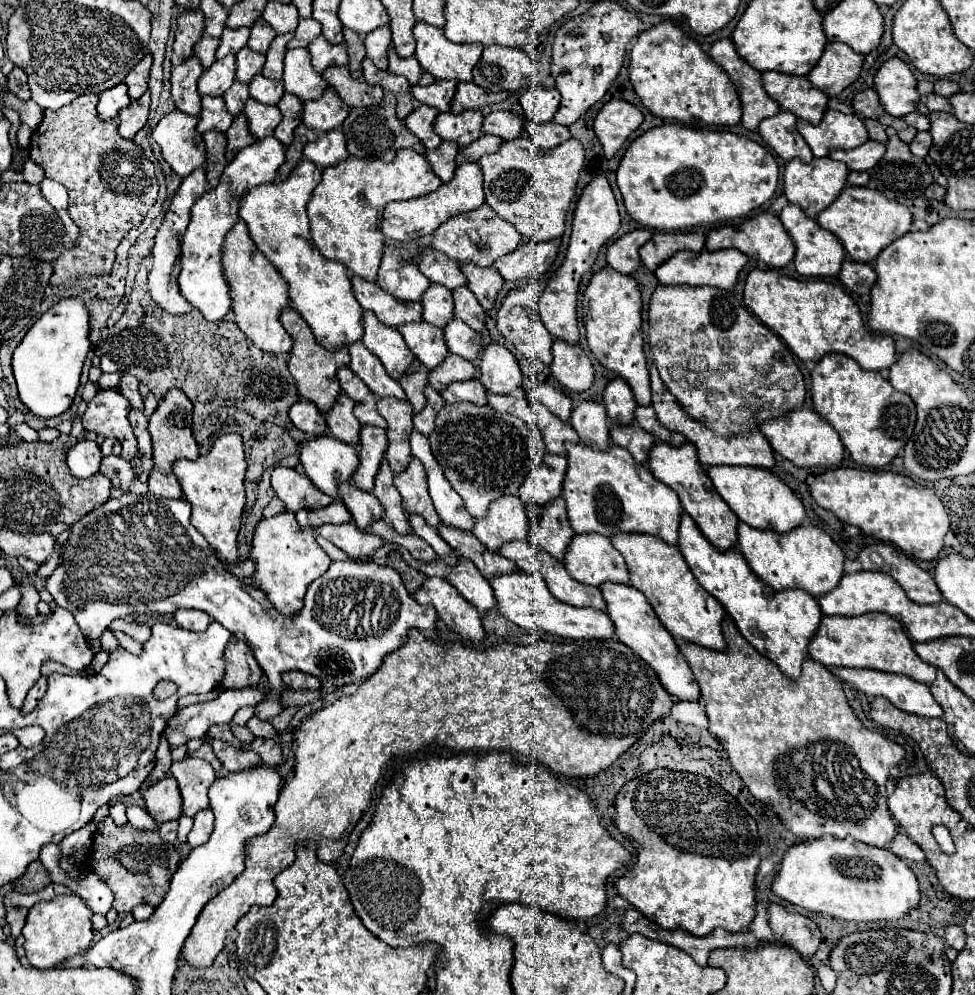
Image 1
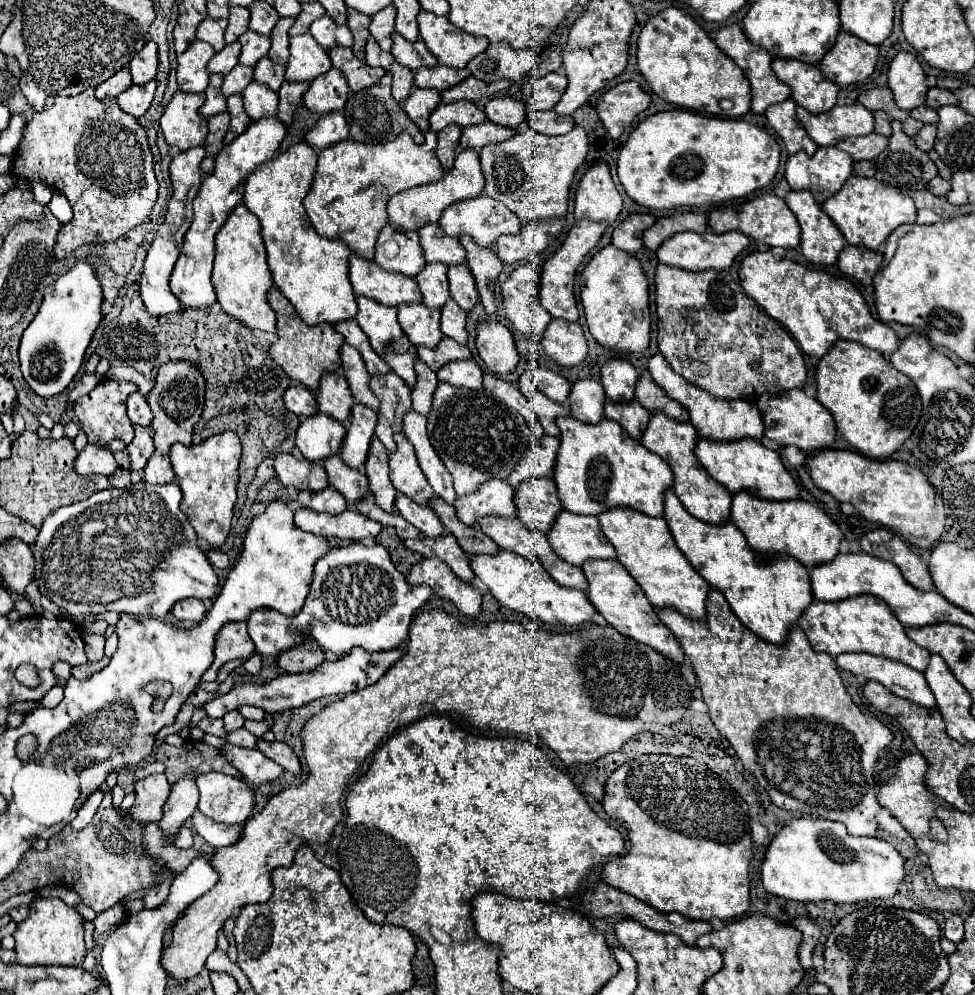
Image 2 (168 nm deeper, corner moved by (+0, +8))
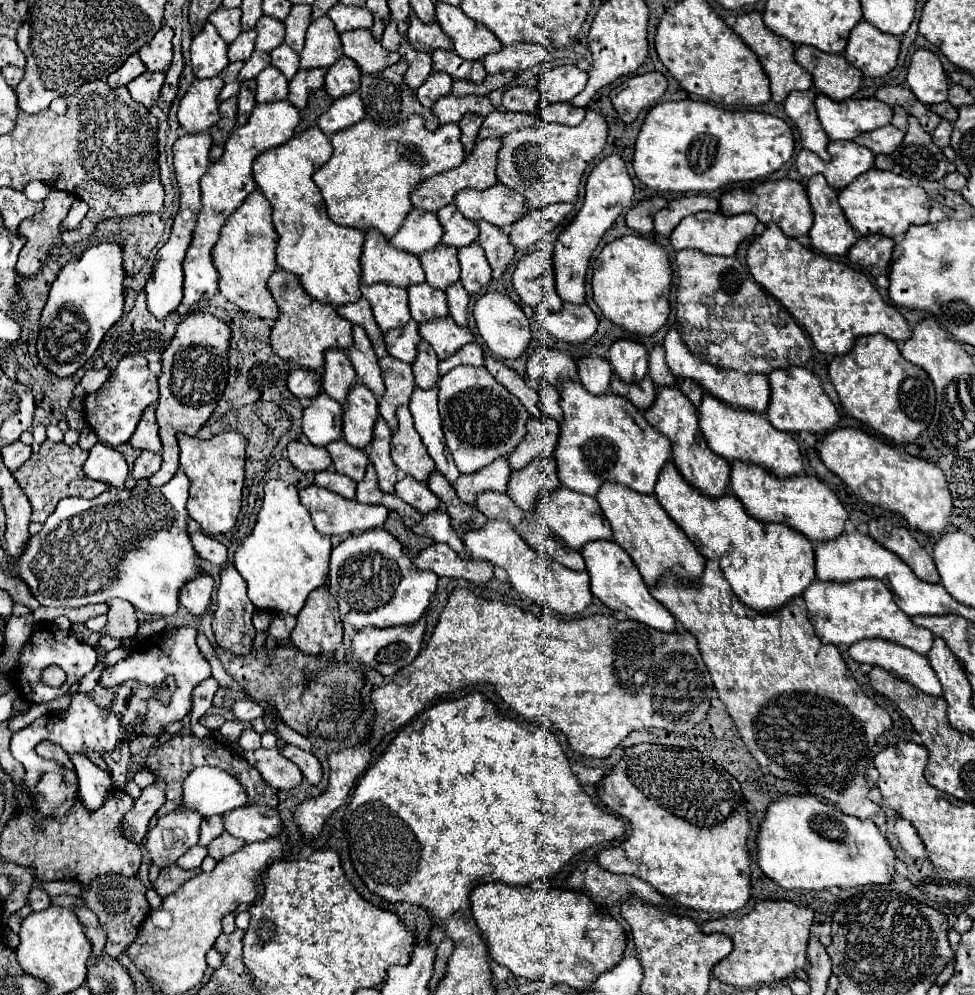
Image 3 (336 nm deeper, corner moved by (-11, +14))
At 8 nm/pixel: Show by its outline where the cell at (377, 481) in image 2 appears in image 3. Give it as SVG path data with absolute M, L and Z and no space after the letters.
M378 418L374 426L374 440L368 448L368 456L378 472L378 484L382 492L394 492L394 484L398 480L396 478L398 470L390 458L390 440L392 440L392 432L388 424L384 424L384 420Z

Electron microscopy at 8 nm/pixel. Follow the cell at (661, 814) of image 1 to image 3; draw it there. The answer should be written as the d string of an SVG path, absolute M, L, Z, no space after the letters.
M636 744L600 782L598 794L604 806L630 822L632 834L618 846L598 854L600 866L612 874L630 874L646 880L666 898L694 910L730 914L750 900L750 850L748 810L740 784L722 766L700 750L666 750L662 744Z

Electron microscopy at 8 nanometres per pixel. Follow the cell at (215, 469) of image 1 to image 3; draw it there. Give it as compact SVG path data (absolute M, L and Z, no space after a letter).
M222 432L212 436L210 440L180 434L178 444L180 444L180 468L190 478L190 498L186 506L190 518L196 520L208 536L230 532L240 514L248 440L244 440L244 436L236 432Z

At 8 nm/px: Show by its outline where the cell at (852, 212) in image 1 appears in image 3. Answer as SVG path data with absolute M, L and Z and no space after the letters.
M868 170L862 176L858 176L852 184L848 184L844 190L838 192L838 202L850 222L850 226L862 234L882 234L888 238L896 238L908 230L912 224L926 224L928 222L928 210L930 200L922 186L912 184L908 178L884 172L884 170Z

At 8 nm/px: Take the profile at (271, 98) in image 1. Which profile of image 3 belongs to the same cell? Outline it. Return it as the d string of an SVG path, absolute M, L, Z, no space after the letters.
M280 44L278 48L274 48L270 52L270 58L272 58L272 66L276 66L288 80L298 72L298 60L300 56L286 44Z

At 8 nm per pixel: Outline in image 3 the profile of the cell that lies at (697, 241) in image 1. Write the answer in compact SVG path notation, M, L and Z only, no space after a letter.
M692 194L670 200L670 204L654 216L654 230L660 236L670 236L682 218L698 212L718 212L718 200L704 194Z

